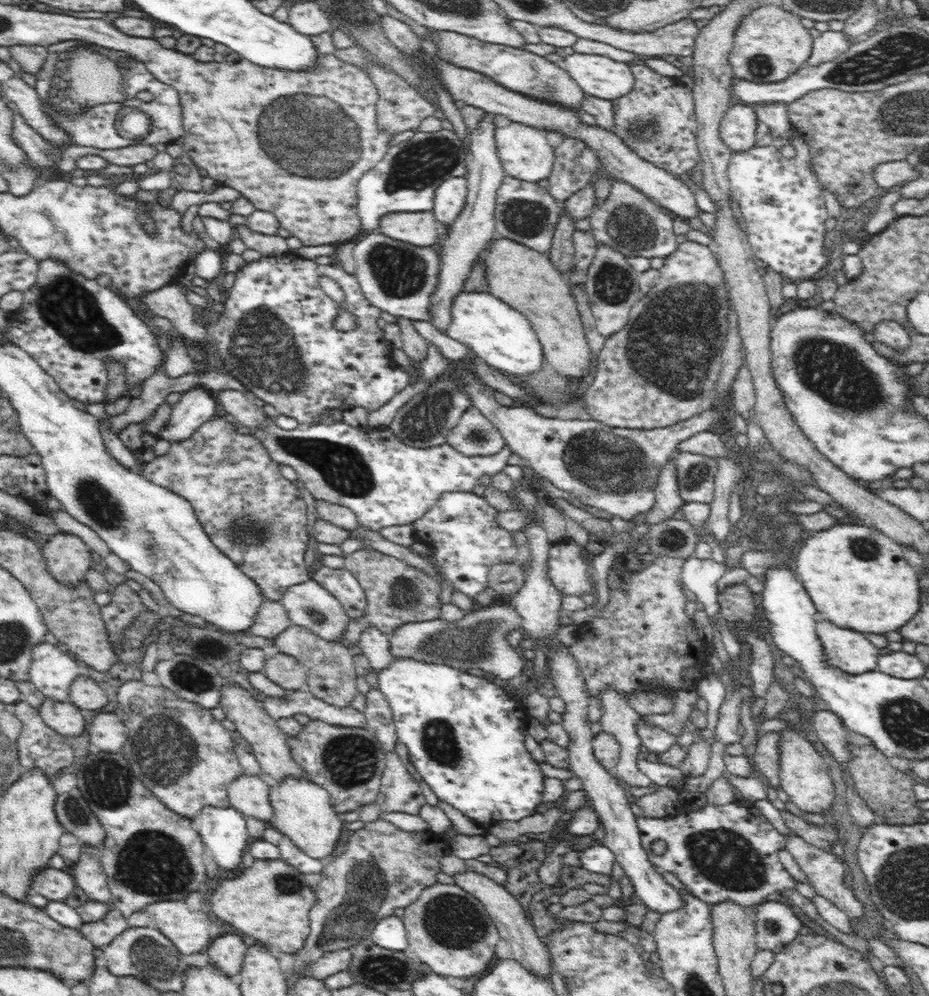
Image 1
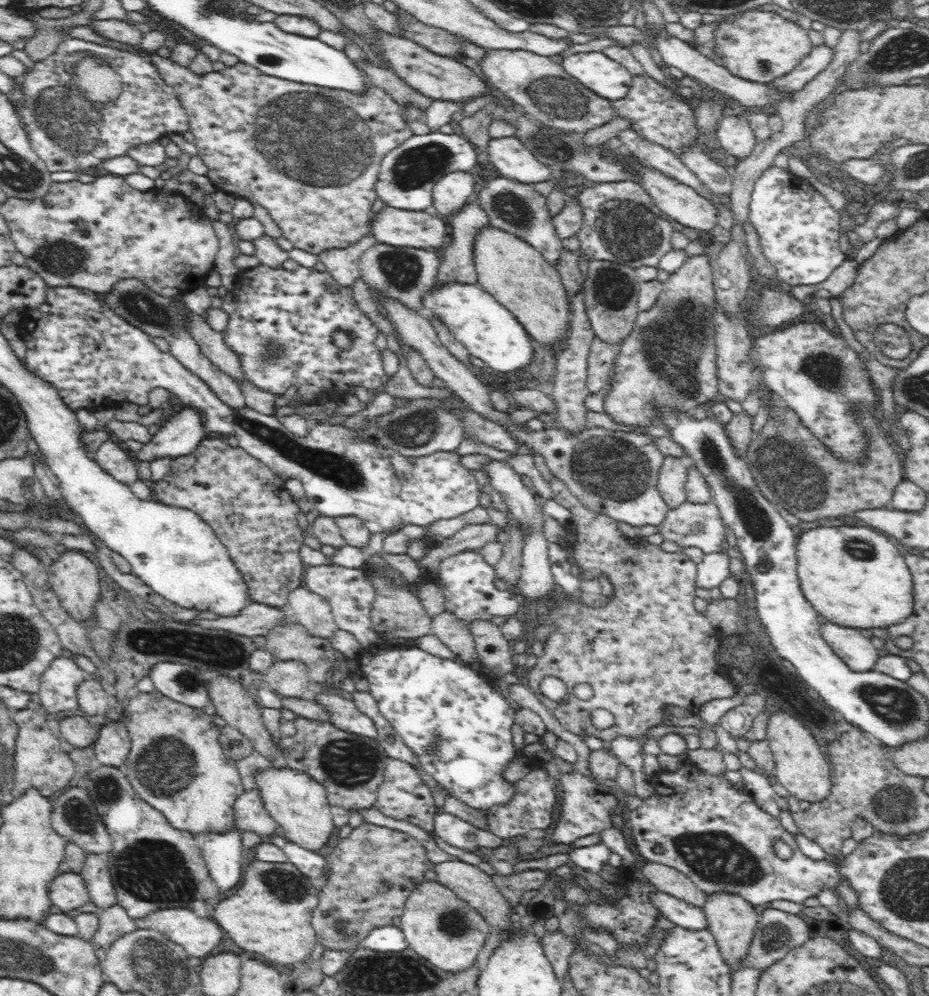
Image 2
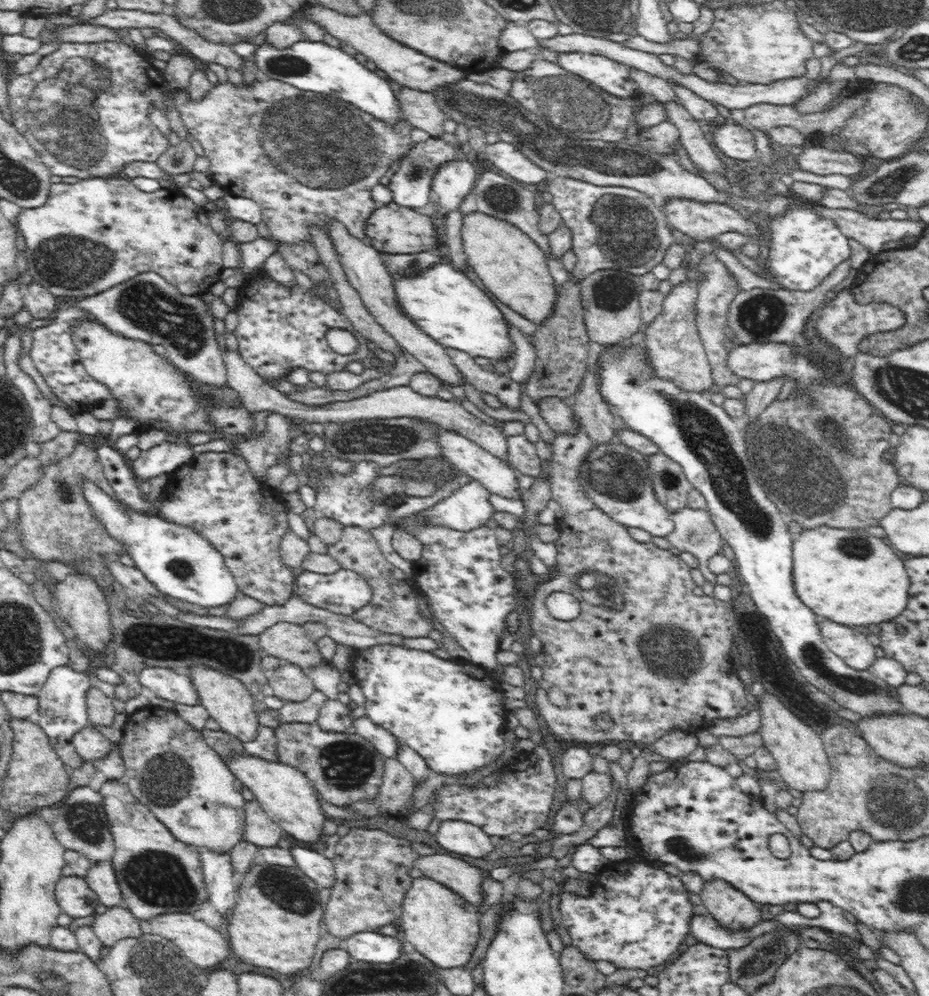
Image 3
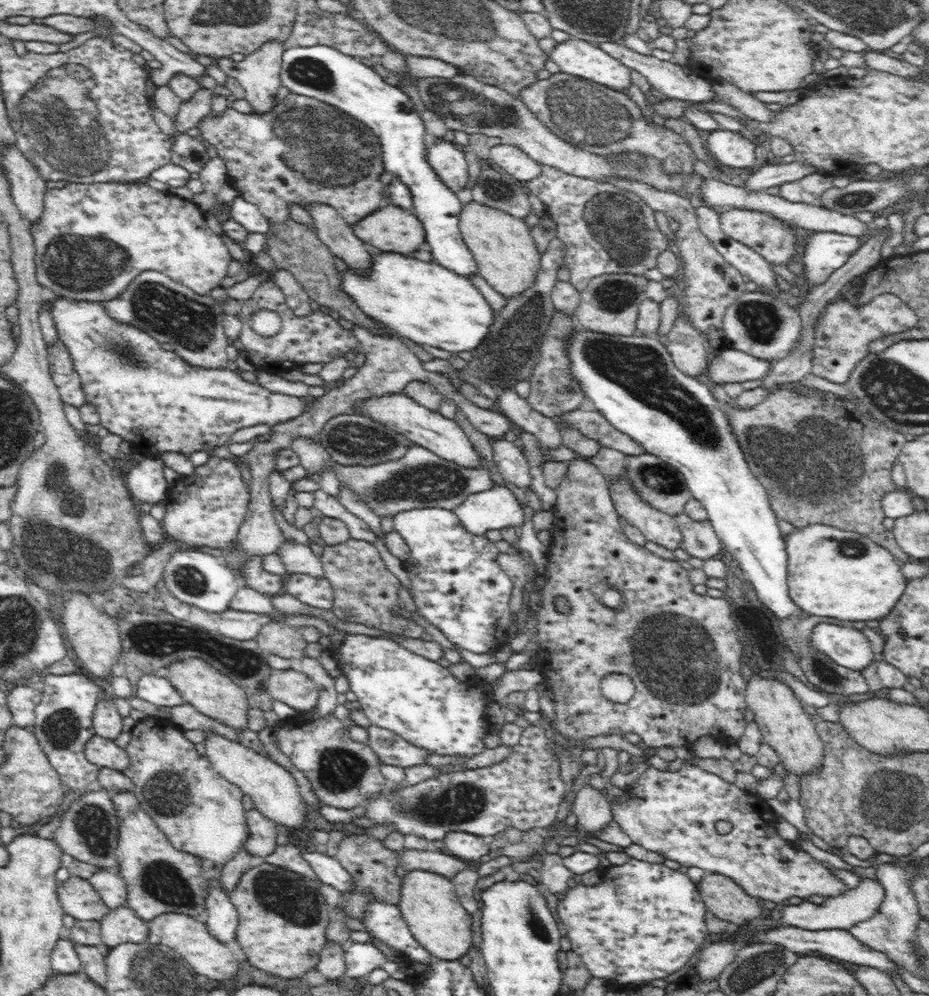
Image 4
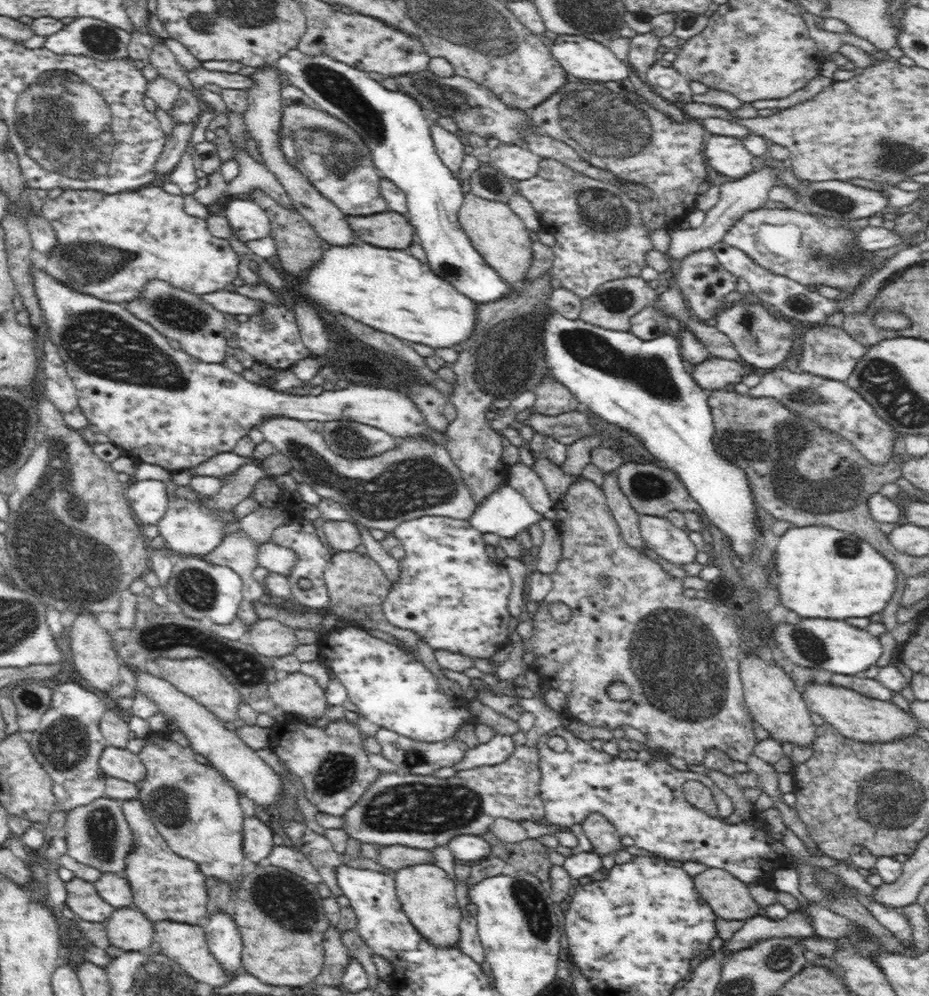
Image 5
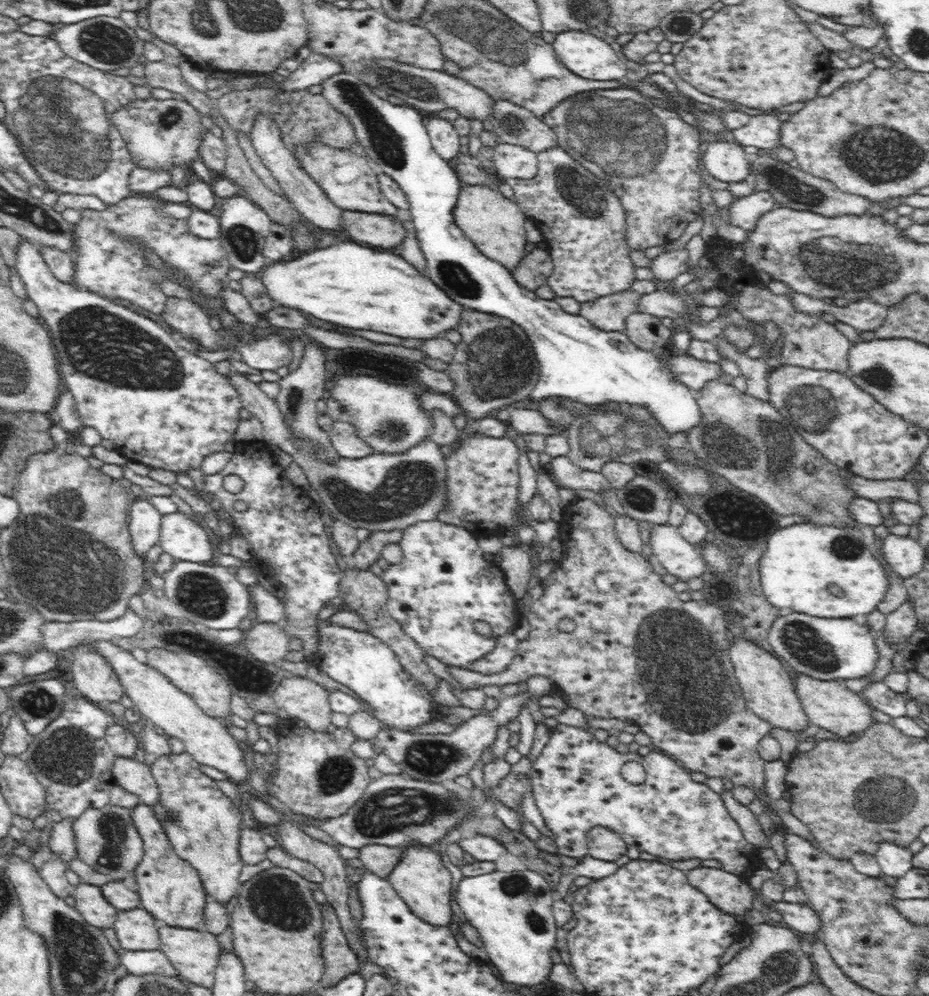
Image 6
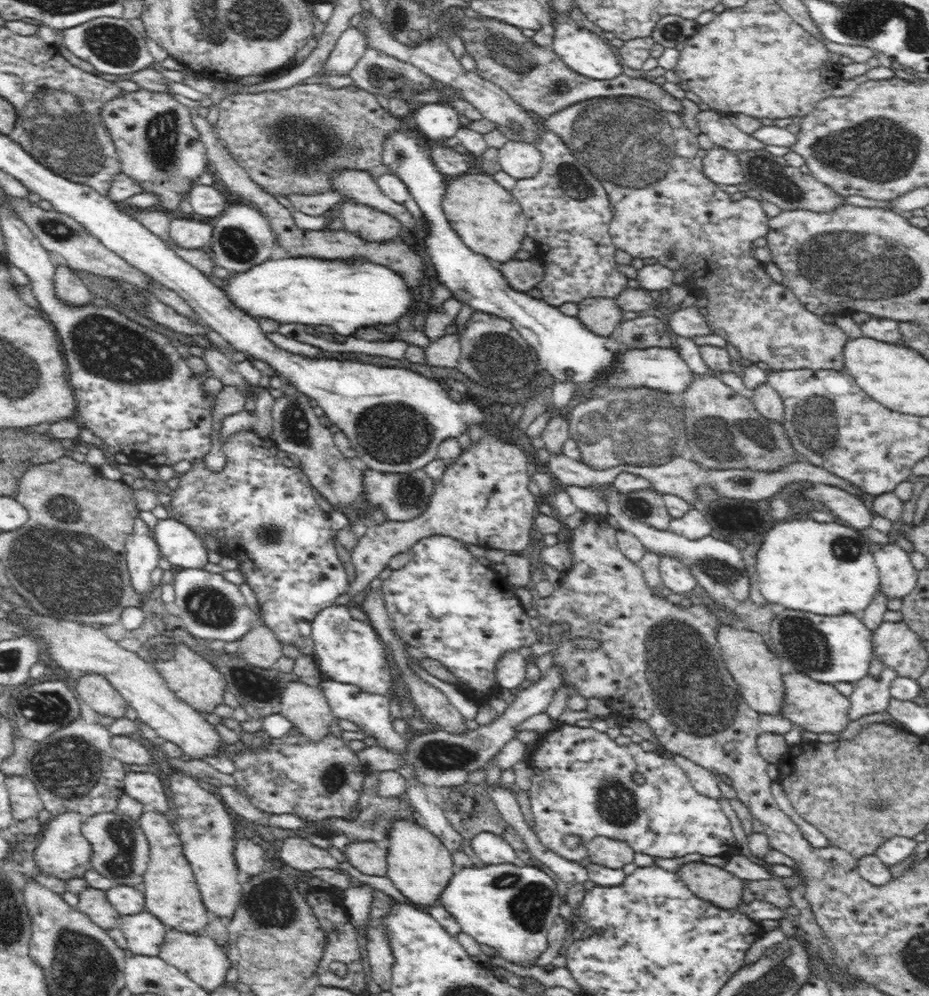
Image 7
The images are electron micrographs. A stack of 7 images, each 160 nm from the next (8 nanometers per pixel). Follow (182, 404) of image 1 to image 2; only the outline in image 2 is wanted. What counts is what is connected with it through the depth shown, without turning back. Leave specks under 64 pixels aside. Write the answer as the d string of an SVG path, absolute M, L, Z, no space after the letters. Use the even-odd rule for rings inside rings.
M183 406L180 412L162 425L151 441L139 451L133 453L137 460L152 462L154 458L176 458L178 455L194 452L200 440L208 434L205 432L203 418L191 406Z

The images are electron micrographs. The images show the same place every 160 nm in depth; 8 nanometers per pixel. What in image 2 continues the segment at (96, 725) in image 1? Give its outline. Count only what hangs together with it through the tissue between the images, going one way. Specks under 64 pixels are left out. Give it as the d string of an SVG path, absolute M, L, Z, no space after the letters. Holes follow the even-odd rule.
M121 718L109 724L97 725L98 734L93 748L96 752L95 764L121 767L130 752L129 731Z

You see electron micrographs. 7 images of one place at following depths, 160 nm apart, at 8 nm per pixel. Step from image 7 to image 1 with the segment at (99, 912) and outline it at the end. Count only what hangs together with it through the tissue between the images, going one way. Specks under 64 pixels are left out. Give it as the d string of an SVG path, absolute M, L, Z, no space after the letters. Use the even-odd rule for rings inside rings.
M47 867L40 870L40 874L31 881L31 892L42 894L48 900L66 900L72 888L76 886L74 877L69 876L62 870Z

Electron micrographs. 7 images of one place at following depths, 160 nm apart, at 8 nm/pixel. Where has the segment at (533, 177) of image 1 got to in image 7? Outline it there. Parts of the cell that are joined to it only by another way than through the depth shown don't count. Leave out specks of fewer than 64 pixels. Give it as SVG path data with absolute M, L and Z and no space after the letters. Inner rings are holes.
M507 141L498 153L500 169L516 181L537 176L543 166L540 150L532 143Z

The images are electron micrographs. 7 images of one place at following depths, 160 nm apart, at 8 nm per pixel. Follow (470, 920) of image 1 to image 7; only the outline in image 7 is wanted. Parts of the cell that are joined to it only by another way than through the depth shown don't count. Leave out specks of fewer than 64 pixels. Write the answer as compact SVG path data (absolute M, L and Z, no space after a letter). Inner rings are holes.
M396 818L390 829L390 848L387 849L387 876L405 898L418 908L434 906L440 901L449 880L457 869L451 852L426 827L410 818Z

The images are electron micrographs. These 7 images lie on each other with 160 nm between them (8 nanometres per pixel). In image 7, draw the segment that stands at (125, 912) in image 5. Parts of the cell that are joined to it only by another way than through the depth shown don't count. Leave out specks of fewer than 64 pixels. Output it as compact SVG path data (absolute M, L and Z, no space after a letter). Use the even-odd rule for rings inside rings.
M144 910L138 914L121 915L118 928L133 954L156 956L164 944L168 927L156 915Z

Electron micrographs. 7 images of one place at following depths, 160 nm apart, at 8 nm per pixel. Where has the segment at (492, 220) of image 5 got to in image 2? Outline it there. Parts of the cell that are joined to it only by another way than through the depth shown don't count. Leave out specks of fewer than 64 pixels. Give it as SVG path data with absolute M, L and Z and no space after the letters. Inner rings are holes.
M484 226L479 232L473 255L478 284L512 312L539 350L550 349L558 356L567 345L573 315L570 296L561 281L561 274L540 252L508 231Z

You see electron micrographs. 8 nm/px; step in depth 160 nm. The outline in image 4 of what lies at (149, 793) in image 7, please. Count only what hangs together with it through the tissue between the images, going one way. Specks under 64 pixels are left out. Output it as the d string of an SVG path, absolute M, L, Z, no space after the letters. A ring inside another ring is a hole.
M94 734L88 742L84 742L84 756L92 763L123 771L128 764L128 753L117 746L113 740Z

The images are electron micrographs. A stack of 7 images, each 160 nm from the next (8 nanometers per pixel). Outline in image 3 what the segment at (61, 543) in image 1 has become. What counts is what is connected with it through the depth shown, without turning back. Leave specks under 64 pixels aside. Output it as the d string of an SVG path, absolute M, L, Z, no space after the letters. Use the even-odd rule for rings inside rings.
M87 573L67 574L64 580L57 582L53 596L58 615L70 625L71 629L76 630L76 638L82 640L92 652L102 654L113 632L110 632L112 624L109 622L108 602L93 576Z

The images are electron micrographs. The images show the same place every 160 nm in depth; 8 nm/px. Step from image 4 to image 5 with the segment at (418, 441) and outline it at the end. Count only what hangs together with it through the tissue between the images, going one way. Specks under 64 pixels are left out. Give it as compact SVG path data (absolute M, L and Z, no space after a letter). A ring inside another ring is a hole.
M39 269L32 270L32 281L35 286L35 293L39 298L39 305L43 310L44 325L47 334L51 338L51 341L58 347L60 356L64 359L67 373L76 388L78 397L78 406L82 409L82 412L86 414L86 418L90 420L90 424L94 424L98 428L99 432L103 432L108 435L110 442L120 448L124 448L126 452L132 452L132 456L136 456L139 460L144 460L144 463L156 464L162 466L166 470L170 471L181 471L184 468L195 468L199 464L202 464L208 458L216 456L223 452L232 452L234 445L240 438L247 436L251 428L259 426L264 418L270 417L288 417L299 421L306 420L319 420L320 422L328 422L332 420L353 420L360 422L360 424L367 424L374 428L379 428L384 432L395 437L397 440L408 439L410 437L422 437L428 438L428 441L434 443L434 445L445 446L448 440L447 431L440 432L435 428L432 428L425 419L424 413L417 407L417 404L406 394L406 392L398 391L394 389L384 388L373 388L363 385L349 385L349 387L343 390L325 390L319 395L293 395L292 393L278 392L272 388L265 387L259 384L248 382L240 373L233 372L228 367L220 363L207 363L202 362L200 359L196 359L188 353L182 350L175 350L168 343L168 339L160 334L160 331L154 329L147 322L142 319L134 317L132 312L127 308L120 306L120 303L106 302L103 299L99 299L90 295L85 295L75 290L70 289L68 285L56 281L55 278L50 277L46 271L40 271Z

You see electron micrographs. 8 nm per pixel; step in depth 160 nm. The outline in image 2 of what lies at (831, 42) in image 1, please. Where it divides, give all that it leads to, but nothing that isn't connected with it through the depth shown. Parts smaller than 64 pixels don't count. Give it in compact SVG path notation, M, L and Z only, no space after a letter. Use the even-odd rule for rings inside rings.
M825 42L814 45L794 70L772 83L779 90L796 90L798 92L832 62L833 50L834 48L828 46Z

